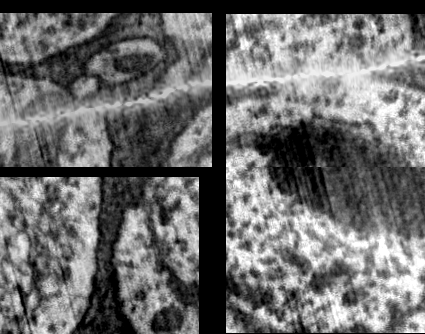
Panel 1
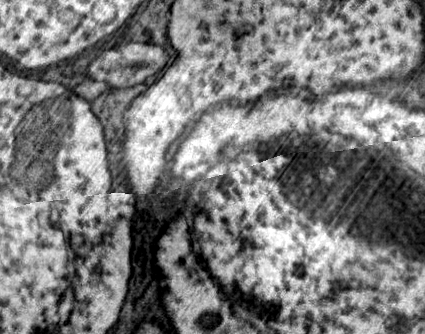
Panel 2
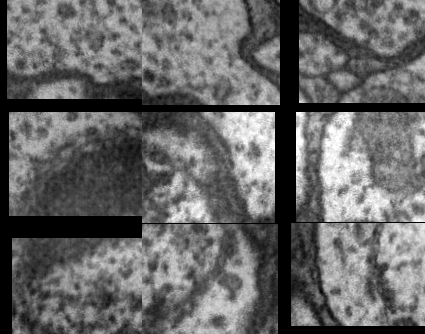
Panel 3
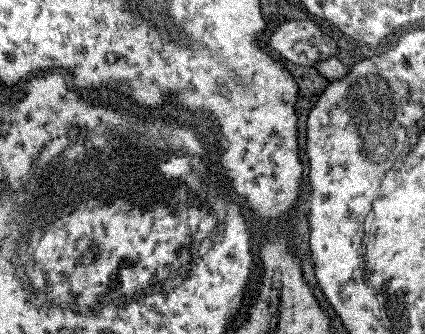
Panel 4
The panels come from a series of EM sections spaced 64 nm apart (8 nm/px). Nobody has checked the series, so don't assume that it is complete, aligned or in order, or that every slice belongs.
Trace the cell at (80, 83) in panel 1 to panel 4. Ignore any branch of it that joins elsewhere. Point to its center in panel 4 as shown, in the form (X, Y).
(331, 69)

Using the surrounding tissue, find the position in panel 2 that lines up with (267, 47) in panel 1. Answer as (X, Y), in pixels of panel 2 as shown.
(265, 49)

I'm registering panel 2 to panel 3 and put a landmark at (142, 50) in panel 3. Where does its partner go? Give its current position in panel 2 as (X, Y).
(266, 60)

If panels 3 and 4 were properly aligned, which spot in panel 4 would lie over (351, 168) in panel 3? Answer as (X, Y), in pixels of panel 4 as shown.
(336, 147)

